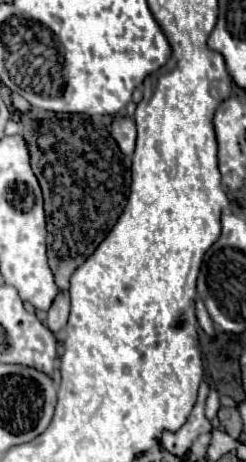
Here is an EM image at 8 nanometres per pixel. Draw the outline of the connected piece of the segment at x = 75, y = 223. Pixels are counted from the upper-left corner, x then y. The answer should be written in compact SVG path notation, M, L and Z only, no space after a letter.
M31 109L21 113L21 135L29 147L29 163L39 179L45 199L47 215L47 255L49 265L55 273L55 283L61 291L69 289L71 273L101 245L107 233L115 227L115 221L121 217L129 193L131 193L131 157L125 157L111 137L111 131L103 117L75 115L75 113L53 113L43 109Z

